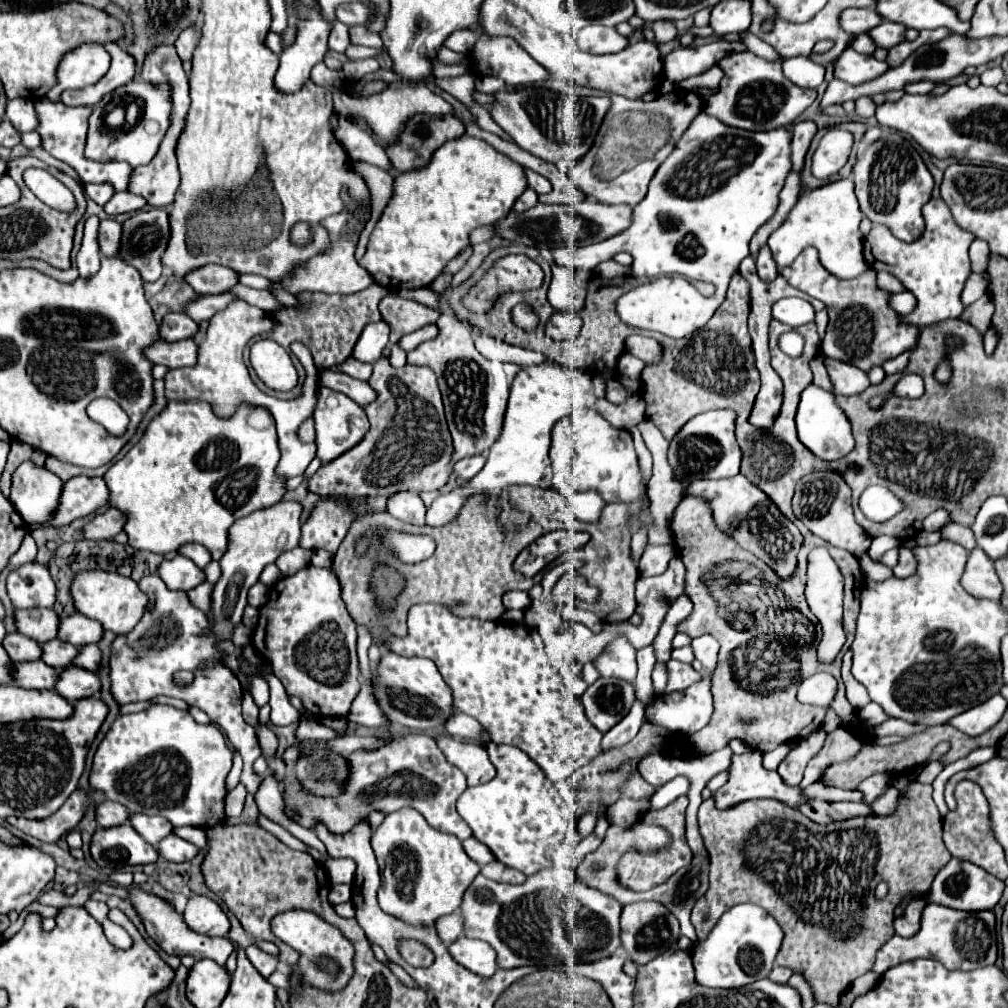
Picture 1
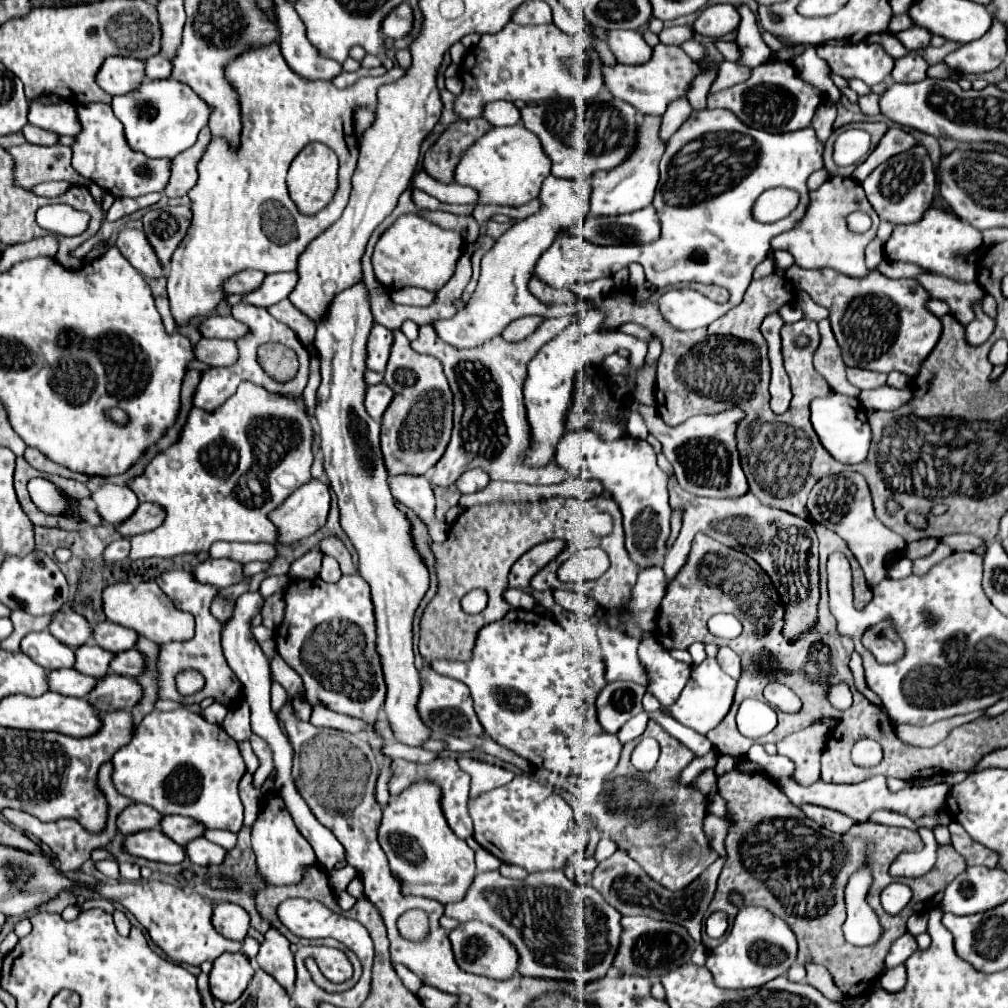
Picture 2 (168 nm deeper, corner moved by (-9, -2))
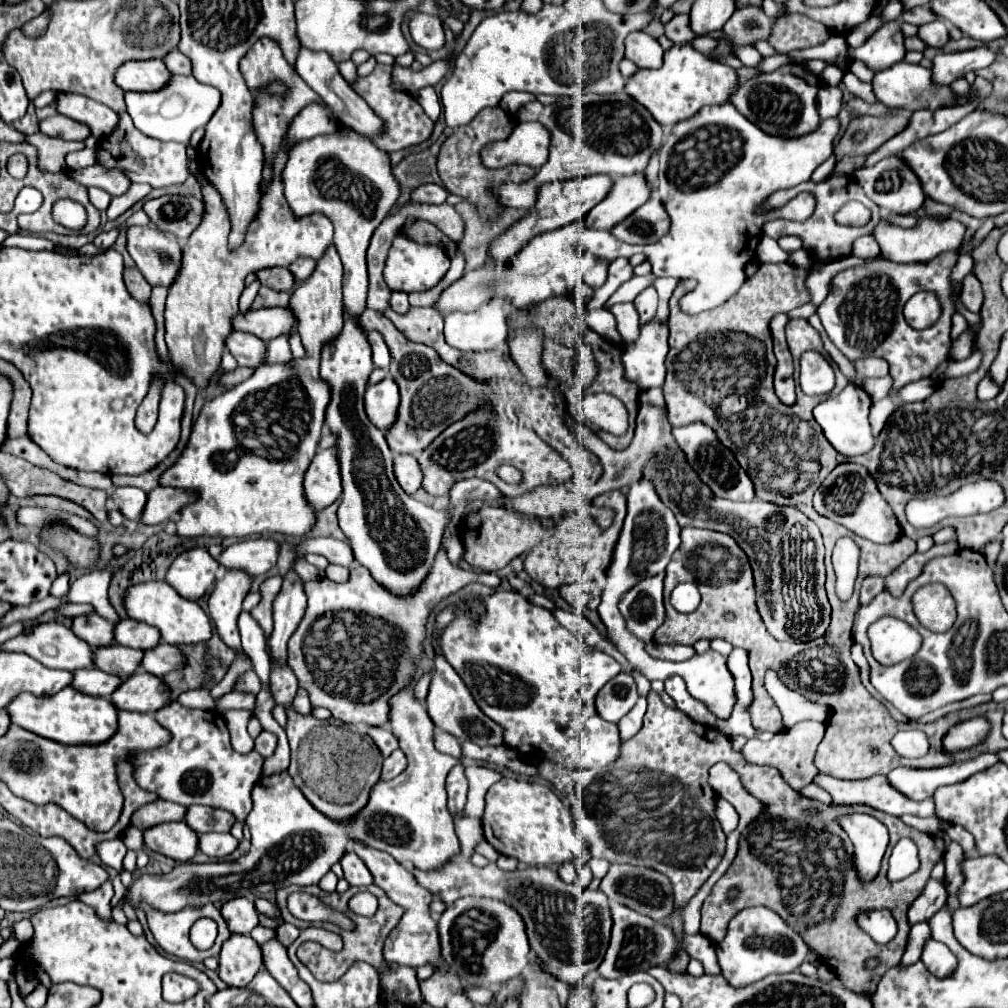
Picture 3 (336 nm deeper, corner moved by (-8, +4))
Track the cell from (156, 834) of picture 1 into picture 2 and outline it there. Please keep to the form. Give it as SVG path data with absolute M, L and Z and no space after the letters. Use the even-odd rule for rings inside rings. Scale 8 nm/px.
M168 815L162 817L160 829L178 845L186 845L188 841L196 839L202 835L204 825L200 825L198 821L194 823L194 819L190 817L178 817L178 815Z

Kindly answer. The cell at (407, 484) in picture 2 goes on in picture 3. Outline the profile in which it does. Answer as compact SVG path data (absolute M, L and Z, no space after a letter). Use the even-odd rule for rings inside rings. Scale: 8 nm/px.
M397 455L393 461L393 469L395 469L395 477L399 481L399 485L403 487L405 493L415 493L421 487L423 481L423 473L419 469L419 463L413 455Z

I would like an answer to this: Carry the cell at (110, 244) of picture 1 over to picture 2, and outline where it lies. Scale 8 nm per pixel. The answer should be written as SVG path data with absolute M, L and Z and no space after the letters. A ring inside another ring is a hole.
M124 227L118 233L116 247L130 261L130 265L134 269L138 269L142 275L146 275L146 277L162 277L164 275L164 269L160 267L160 263L156 259L156 253L148 245L146 235L142 231Z

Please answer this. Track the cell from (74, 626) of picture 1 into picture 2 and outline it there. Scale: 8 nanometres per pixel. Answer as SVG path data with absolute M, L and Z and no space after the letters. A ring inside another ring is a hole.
M100 621L92 625L92 641L110 653L118 653L134 647L136 631L112 621Z

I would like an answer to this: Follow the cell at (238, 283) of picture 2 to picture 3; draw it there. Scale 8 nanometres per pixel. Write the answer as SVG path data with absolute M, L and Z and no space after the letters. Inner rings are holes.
M269 267L269 269L261 269L259 279L263 285L275 289L275 291L291 291L295 285L295 277L287 267Z

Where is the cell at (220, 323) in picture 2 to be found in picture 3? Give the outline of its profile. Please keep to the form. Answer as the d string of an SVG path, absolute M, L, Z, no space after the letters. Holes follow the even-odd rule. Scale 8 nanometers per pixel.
M265 307L259 311L249 311L245 315L237 315L233 319L233 327L237 331L253 333L265 341L275 339L279 335L289 335L295 327L297 317L289 307Z

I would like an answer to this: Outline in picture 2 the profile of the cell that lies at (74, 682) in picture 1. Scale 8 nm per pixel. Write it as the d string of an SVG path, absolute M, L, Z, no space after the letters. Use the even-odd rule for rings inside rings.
M108 673L98 681L98 687L90 691L86 699L100 713L108 713L116 709L132 709L140 699L140 695L142 695L142 689L134 679Z

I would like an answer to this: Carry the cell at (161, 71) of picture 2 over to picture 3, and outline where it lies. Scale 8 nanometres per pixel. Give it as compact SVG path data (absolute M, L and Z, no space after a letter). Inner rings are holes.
M179 49L171 51L167 57L165 57L165 65L167 69L173 73L173 75L191 75L191 61L189 57L185 57Z

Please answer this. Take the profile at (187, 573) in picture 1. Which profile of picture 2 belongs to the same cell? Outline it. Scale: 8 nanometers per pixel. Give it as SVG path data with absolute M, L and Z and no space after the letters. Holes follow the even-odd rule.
M206 559L194 567L194 579L224 589L242 579L242 565L230 559Z

